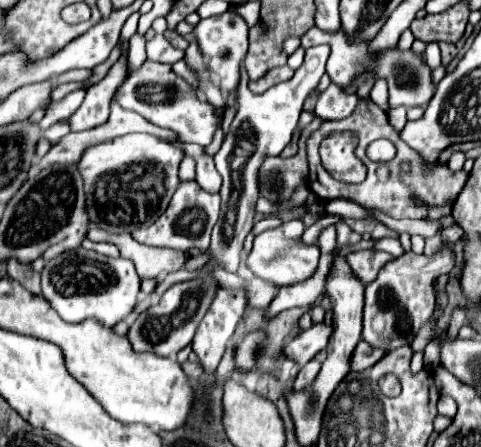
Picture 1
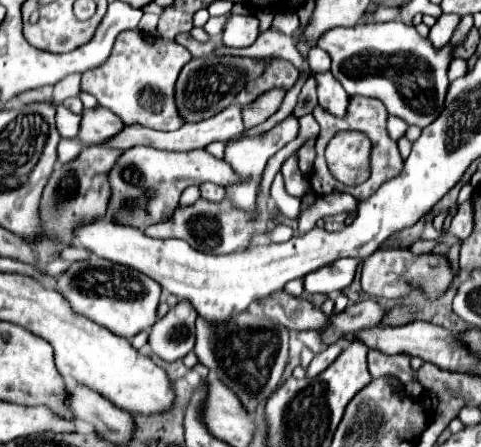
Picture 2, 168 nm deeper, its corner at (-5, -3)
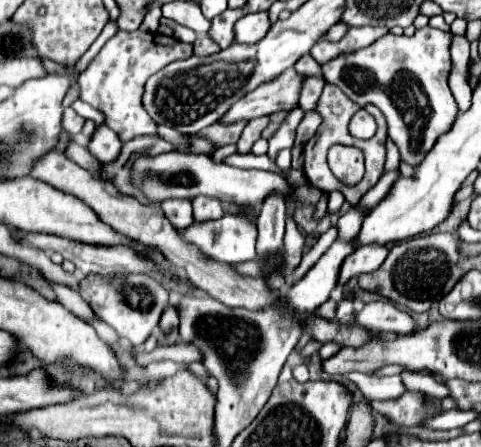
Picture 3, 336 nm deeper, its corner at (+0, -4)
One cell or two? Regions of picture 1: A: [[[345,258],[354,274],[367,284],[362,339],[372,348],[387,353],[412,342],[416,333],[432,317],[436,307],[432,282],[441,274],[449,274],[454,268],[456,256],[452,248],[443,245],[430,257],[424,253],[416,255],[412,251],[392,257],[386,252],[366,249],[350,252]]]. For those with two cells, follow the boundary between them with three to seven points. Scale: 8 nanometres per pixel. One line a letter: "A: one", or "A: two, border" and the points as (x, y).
A: two, border (393, 259), (388, 260), (376, 273), (375, 278), (367, 284)

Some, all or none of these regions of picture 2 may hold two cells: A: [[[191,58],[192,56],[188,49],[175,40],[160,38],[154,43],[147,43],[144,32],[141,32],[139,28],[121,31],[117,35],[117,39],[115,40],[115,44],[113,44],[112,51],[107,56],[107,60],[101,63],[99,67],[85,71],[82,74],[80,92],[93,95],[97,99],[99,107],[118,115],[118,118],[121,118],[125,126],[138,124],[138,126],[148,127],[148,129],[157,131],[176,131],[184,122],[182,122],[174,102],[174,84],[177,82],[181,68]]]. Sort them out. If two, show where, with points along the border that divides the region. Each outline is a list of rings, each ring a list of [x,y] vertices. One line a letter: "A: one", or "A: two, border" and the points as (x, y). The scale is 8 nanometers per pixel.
A: one

